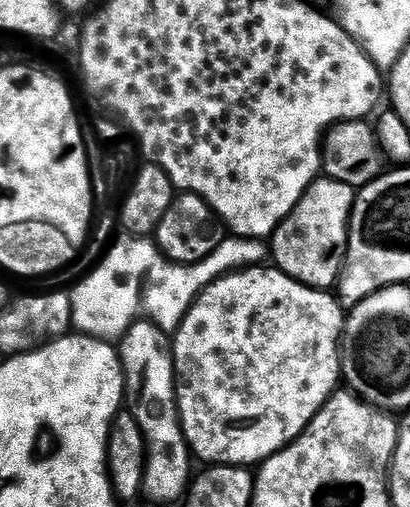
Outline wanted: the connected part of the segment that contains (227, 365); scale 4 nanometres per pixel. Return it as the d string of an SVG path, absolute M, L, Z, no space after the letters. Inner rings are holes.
M255 266L235 270L229 276L221 276L199 294L192 307L186 312L178 331L173 333L175 398L178 402L179 422L187 446L195 457L203 460L203 465L237 464L239 466L258 466L269 456L274 456L297 436L306 431L307 426L316 418L316 414L330 401L339 387L338 379L344 376L344 333L347 331L347 313L343 305L329 291L310 288L301 280L293 280L277 266Z

